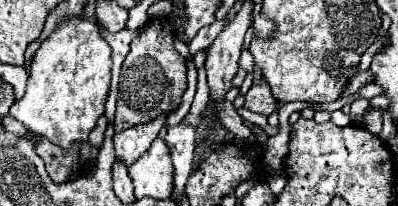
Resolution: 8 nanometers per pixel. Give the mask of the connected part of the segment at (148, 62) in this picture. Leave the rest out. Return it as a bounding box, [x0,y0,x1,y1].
[116,17,186,133]

